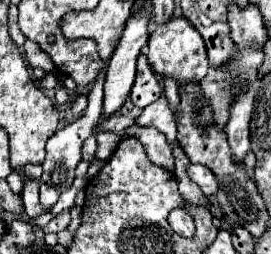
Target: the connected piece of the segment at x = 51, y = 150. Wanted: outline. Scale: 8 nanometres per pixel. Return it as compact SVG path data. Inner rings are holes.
M105 69L99 73L97 81L93 83L93 89L91 89L91 93L89 93L89 105L87 105L85 113L83 113L77 121L73 121L73 123L69 123L67 127L59 129L59 131L47 141L47 157L45 157L45 161L43 161L41 197L39 197L39 203L41 203L41 207L43 207L45 211L49 211L49 209L57 203L59 195L61 195L65 189L69 189L69 187L73 185L75 167L77 167L77 163L81 161L81 145L83 145L83 141L85 141L87 137L93 135L93 129L95 129L95 125L97 125L99 119L101 119L101 111L103 111L103 81L105 81Z

